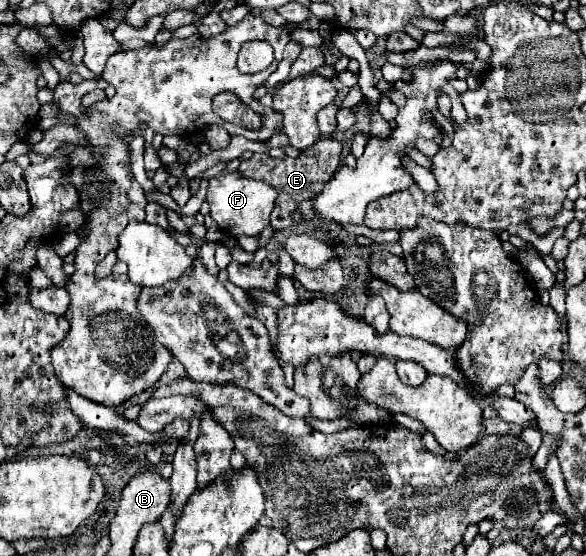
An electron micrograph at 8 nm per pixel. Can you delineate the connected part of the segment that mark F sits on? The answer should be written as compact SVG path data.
M239 171L235 173L219 173L209 179L207 203L211 207L211 217L219 225L219 229L227 235L259 235L265 227L269 227L269 215L275 203L275 189L263 181L247 179Z

